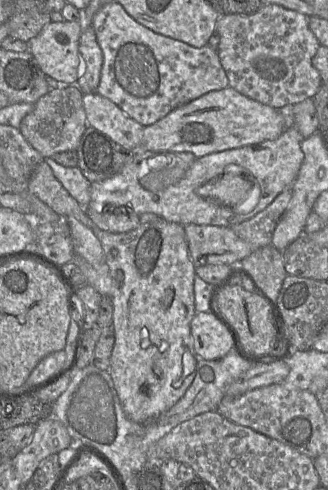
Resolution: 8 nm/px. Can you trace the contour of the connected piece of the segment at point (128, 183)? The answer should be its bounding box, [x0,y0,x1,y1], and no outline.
[84,126,304,227]

